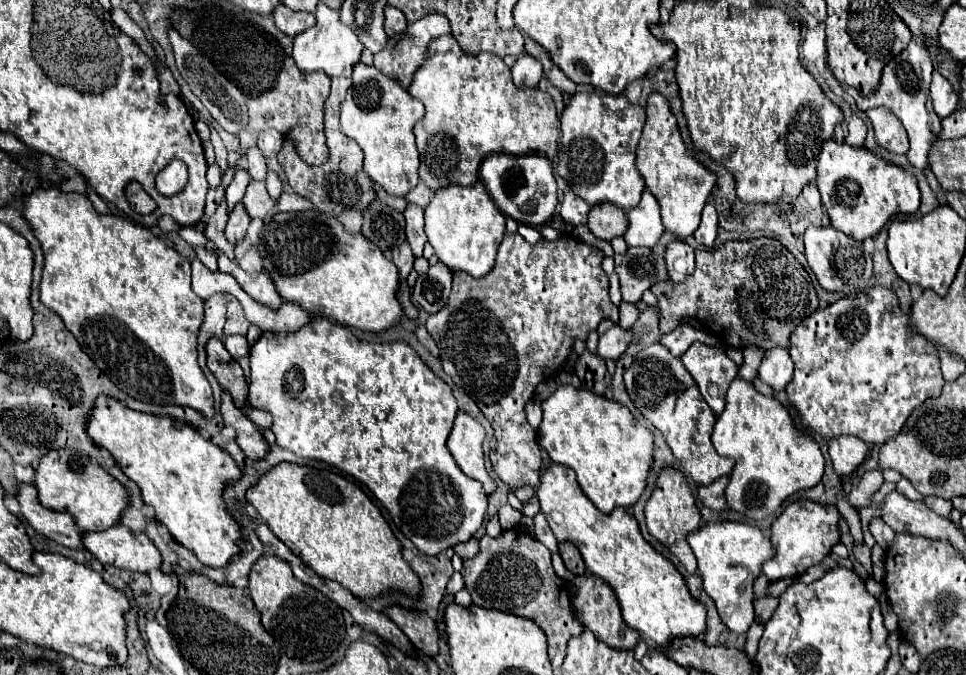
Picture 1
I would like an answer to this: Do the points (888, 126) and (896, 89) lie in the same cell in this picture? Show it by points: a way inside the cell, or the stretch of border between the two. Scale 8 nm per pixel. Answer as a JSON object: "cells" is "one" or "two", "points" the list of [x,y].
{"cells":"two","points":[[866,112],[867,110],[884,106],[884,109],[889,109],[894,114],[894,117],[901,121],[909,139],[910,148],[906,154]]}

